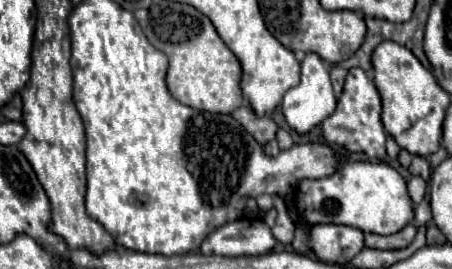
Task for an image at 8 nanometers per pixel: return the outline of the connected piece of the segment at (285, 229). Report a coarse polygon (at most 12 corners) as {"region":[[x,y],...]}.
{"region":[[279,194],[273,196],[277,222],[273,236],[289,244],[295,236],[295,224]]}

